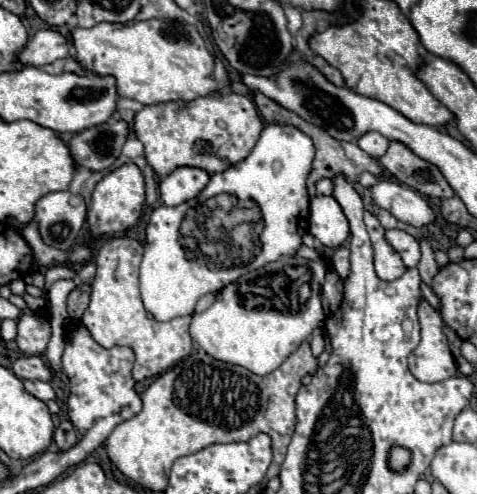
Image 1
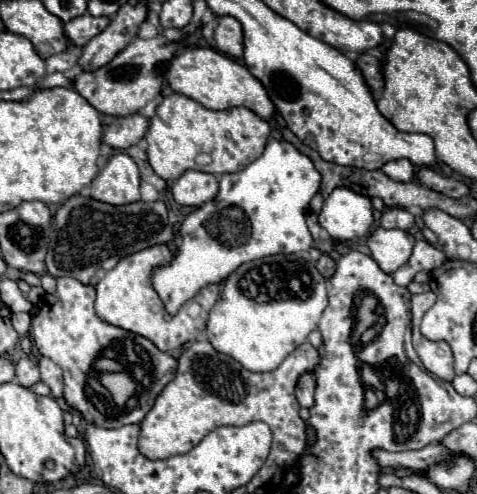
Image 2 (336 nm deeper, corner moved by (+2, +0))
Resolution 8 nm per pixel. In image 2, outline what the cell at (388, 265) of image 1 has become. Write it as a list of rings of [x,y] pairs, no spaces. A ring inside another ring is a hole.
[[[377,228],[367,240],[371,258],[379,264],[379,268],[385,274],[393,274],[401,264],[409,260],[413,244],[415,238],[405,230],[385,230],[385,228]]]

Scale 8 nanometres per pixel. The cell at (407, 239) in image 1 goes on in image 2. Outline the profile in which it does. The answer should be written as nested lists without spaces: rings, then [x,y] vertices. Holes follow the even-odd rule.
[[[417,240],[413,246],[411,258],[393,274],[393,280],[399,286],[407,286],[417,272],[421,272],[421,270],[431,272],[431,270],[439,268],[443,262],[445,262],[445,254],[441,250],[431,246],[427,240]]]

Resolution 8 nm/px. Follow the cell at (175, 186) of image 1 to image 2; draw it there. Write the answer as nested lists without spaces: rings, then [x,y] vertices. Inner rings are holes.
[[[187,170],[181,178],[177,178],[171,186],[173,198],[181,206],[201,206],[217,194],[219,184],[213,174],[199,172],[199,170]]]

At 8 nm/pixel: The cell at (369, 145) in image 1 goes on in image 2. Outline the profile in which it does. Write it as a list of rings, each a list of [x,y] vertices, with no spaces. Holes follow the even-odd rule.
[[[393,160],[393,162],[387,162],[383,168],[381,168],[389,178],[397,180],[397,182],[407,182],[407,180],[413,180],[413,174],[415,174],[415,168],[409,160]]]

